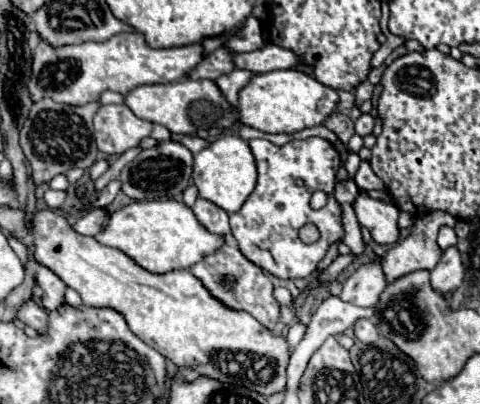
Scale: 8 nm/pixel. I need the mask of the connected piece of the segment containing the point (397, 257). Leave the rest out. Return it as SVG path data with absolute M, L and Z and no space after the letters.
M429 212L423 218L415 220L415 226L413 226L411 234L405 240L401 240L399 244L395 244L393 248L389 248L389 252L379 258L379 264L383 268L383 274L385 274L387 282L395 282L397 278L401 278L405 274L411 274L413 270L433 270L437 266L441 254L443 254L441 248L435 242L437 232L439 232L441 226L455 226L455 224L457 224L457 218L453 218L447 212Z

